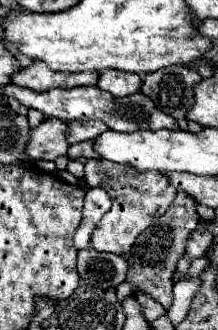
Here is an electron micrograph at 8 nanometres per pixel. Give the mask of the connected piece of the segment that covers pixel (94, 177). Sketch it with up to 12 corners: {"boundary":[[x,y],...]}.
{"boundary":[[104,159],[86,183],[112,197],[92,247],[126,255],[174,201],[164,173]]}

